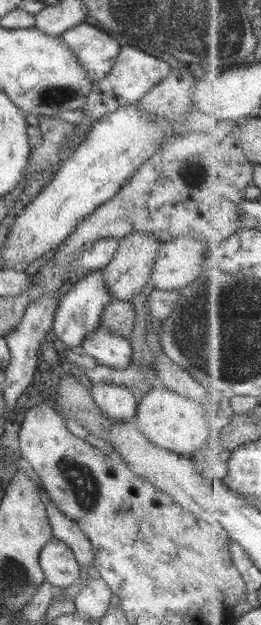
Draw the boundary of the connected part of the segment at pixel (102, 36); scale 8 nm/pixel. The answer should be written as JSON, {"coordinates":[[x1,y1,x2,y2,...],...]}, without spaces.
{"coordinates":[[88,20,65,30,59,37,61,43,78,59,91,82,109,73,121,48,113,36]]}

